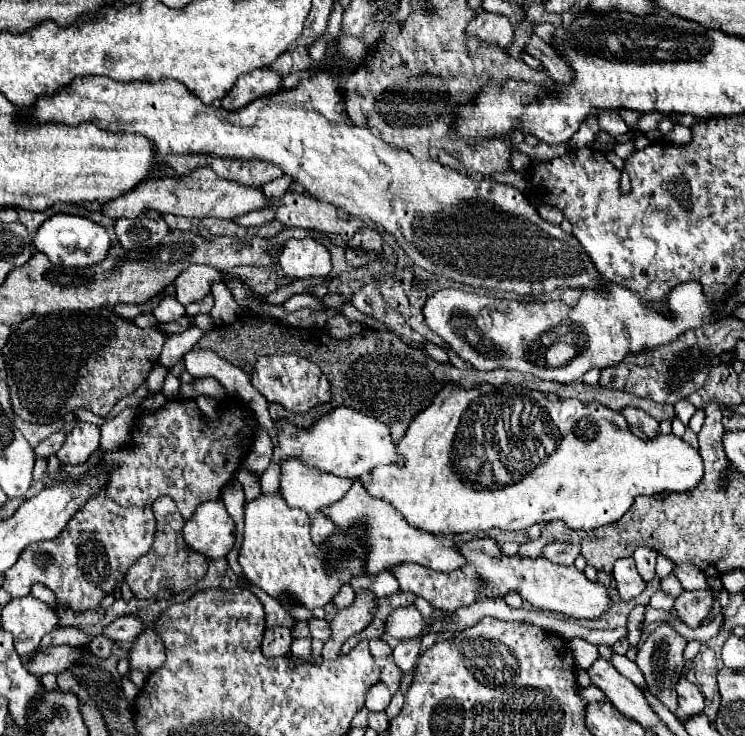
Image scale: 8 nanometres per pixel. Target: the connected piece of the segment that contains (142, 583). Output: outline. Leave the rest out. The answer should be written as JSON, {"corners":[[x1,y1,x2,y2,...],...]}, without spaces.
{"corners":[[162,497,152,507,158,521,154,547,150,547,150,551,130,567,130,571,126,573,126,581,138,599,170,599,178,593,184,593,190,585,198,583,206,575,208,559,186,545,182,537,184,519,182,515,178,515,178,507,174,505,174,501]]}

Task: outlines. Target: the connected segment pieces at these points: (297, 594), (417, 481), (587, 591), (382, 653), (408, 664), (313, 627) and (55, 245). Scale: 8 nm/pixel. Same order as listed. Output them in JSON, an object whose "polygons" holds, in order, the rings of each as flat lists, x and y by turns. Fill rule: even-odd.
{"polygons":[[[278,493,256,497,246,505,244,513,246,527,238,561,248,581,270,597,286,597,306,609,316,609,330,603,340,587,348,585,352,577,366,575,368,547,362,541,364,531,360,527,352,527,344,533,334,529,334,537,330,537,328,545,320,549,310,537,306,511,286,507,286,501]],[[446,385,434,399,434,403,416,415,416,419,410,423,406,435,398,441,398,449,402,451,402,457,406,459,406,467,386,467,380,465,372,471,372,479,364,483,366,491,372,497,390,501,404,519,418,529,426,529,434,535,462,535,462,533,476,533,476,531,488,531,488,529,504,529,504,531,520,531,528,529,534,523,550,523,550,521,564,521,572,529,590,531,600,525,608,525,618,521,628,509,630,503,634,503,634,497,638,495,662,495,672,491,690,491,700,483,704,469,702,469,702,457,696,449,692,449,686,441,682,441,676,435,658,435,654,439,640,439,630,433,628,423,622,413,612,411,608,407,602,407,600,403,582,403,578,399,566,399,566,401,550,401,540,391,530,391,522,387,494,387,494,385,480,385,474,389,462,389,458,385],[498,429,508,429,508,437,498,435]],[[472,539,458,547,462,555,466,555,466,567,458,571,438,572,418,564,403,563,394,567,394,575,399,587,416,593,426,599,430,605,442,611,452,611,464,605,474,603,474,599,486,595,506,595,508,591,518,591,522,599,532,603,534,609,546,609,564,613,576,619,600,619,612,605,610,591,606,585,598,581,590,581,582,571,574,565,558,565,544,557,528,559,528,557,506,557,494,543,494,539]],[[370,639,368,643,370,643,370,653,372,653,374,657,388,657,388,655,392,655,390,645,384,643,382,639]],[[412,639,412,641,402,641,400,647,396,647,394,651,394,659,396,665,402,669,402,673,412,671,416,659,418,659,418,649,420,649,420,639]],[[310,619,310,633,314,639,320,639,320,641,328,641,330,639,330,623,326,619]],[[58,213,58,215,52,215,50,219,46,219,42,223,42,227,38,229,36,237,34,237,34,247,48,255,48,259,54,263,54,265,64,265,64,267,88,267,88,265,96,265,100,263,102,259,106,259,110,247,112,247,112,237,110,233,86,219,86,217,80,217,80,215,64,215,64,213]]]}

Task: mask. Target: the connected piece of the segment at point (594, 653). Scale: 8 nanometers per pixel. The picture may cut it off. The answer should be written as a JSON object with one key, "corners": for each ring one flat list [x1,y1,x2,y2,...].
{"corners":[[572,639,570,641,570,647,572,647,572,651,574,651,574,657,576,657,576,665,580,667,580,669,584,669,584,671,588,671,592,665,594,665,594,661,598,659,598,649,594,647,594,645,590,645,590,643,586,643,584,639]]}

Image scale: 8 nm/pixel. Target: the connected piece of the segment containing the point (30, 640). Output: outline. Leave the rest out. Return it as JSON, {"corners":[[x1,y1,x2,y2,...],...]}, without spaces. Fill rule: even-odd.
{"corners":[[28,595,28,597,22,597,22,599,12,599,4,611,2,611,2,629,12,633,14,635,14,649,20,657,26,657,28,653,32,653,38,645,40,645,40,639,52,631,54,627,58,627,58,617,56,617,56,611,48,605,44,605,42,601,38,601,36,597]]}

